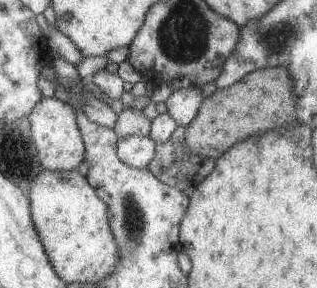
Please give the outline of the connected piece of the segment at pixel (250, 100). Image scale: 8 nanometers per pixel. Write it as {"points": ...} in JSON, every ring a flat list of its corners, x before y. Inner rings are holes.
{"points":[[261,68,244,75,229,87,217,88,203,98,194,118,186,125,185,151,215,161,234,143,257,132,297,123,294,114,292,81,283,68]]}

